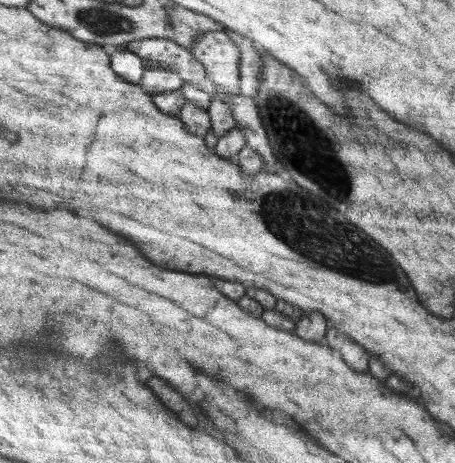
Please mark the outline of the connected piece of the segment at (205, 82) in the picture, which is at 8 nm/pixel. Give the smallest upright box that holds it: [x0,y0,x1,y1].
[122,38,216,98]

